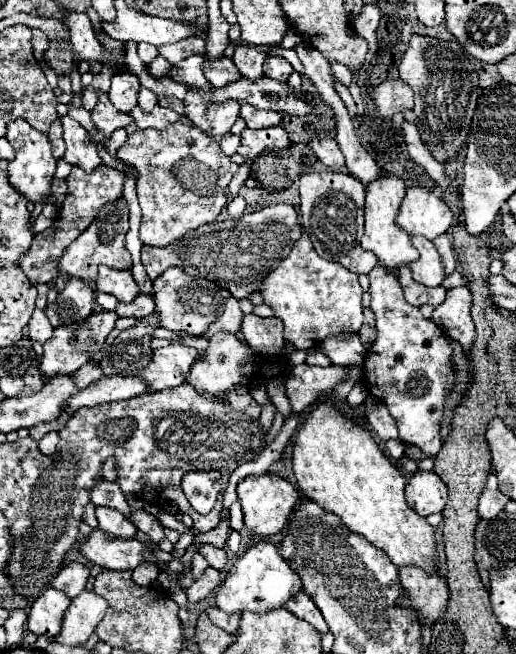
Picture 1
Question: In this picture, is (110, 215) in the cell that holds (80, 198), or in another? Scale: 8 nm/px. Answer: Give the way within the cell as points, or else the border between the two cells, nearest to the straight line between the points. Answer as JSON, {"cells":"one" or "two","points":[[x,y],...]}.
{"cells":"two","points":[[58,275],[58,263],[61,256],[65,253],[66,247],[69,247],[87,230],[103,206],[116,202],[123,197]]}

